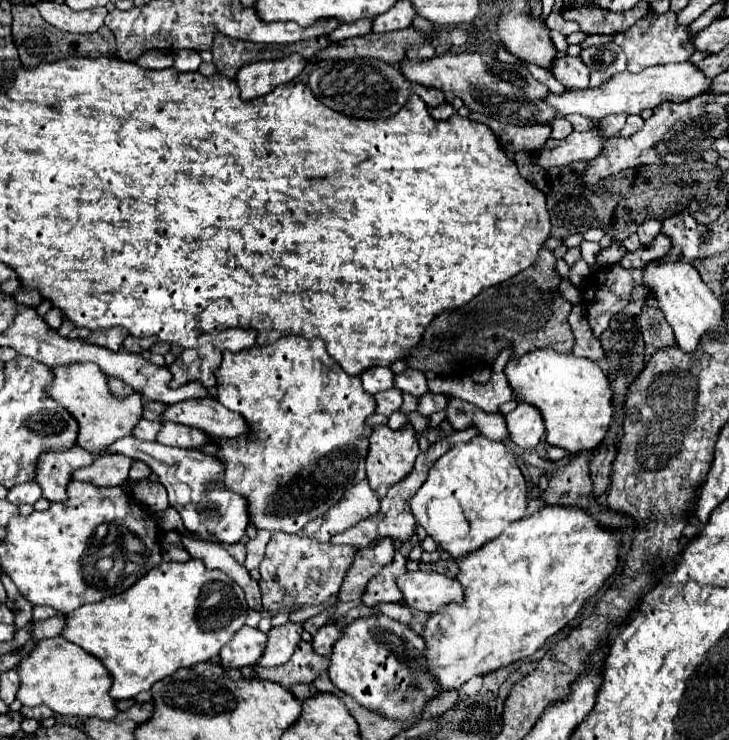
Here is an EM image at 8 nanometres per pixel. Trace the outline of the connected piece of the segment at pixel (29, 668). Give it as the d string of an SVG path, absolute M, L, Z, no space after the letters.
M52 637L38 641L36 649L20 661L20 691L16 699L22 705L36 707L46 705L54 713L74 717L98 717L110 719L118 715L116 701L110 697L110 675L106 673L98 657L90 657L82 647L66 641L64 637Z

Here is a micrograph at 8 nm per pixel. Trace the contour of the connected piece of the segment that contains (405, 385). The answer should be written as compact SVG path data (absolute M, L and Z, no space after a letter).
M406 369L404 373L396 375L394 387L404 391L404 393L412 393L414 397L422 397L428 391L426 375L422 371L416 371L416 369Z

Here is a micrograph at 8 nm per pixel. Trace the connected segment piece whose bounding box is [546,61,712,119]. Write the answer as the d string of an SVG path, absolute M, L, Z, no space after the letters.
M682 61L682 63L670 63L670 65L656 65L650 69L644 69L642 73L618 73L612 79L608 79L606 83L602 83L600 87L588 87L588 89L578 89L578 91L566 91L562 95L554 95L550 93L546 97L546 101L556 107L556 111L560 115L568 115L568 113L580 113L588 119L604 119L606 115L612 113L640 113L642 109L654 109L656 105L664 103L664 101L672 101L672 103L682 103L690 97L702 95L706 93L706 89L710 89L712 79L704 77L704 73L700 69L696 69L694 63L690 61Z

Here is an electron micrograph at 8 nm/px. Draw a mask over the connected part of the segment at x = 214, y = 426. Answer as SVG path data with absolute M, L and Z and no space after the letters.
M212 397L168 405L164 419L200 429L218 439L234 439L248 433L246 421Z

